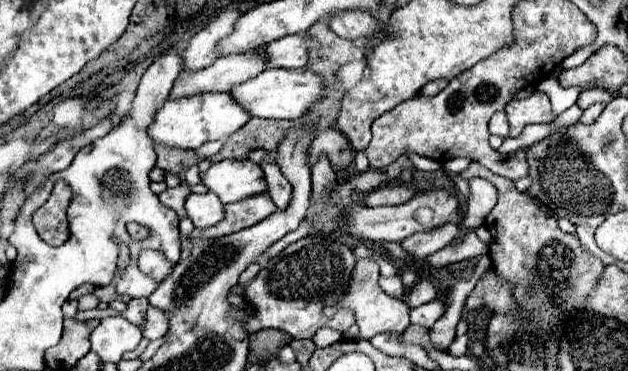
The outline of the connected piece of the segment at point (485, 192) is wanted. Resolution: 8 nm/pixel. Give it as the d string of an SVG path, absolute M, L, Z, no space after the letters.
M473 177L469 181L469 197L467 197L467 217L460 224L460 229L477 229L483 225L485 217L497 203L497 191L489 181L481 177Z

